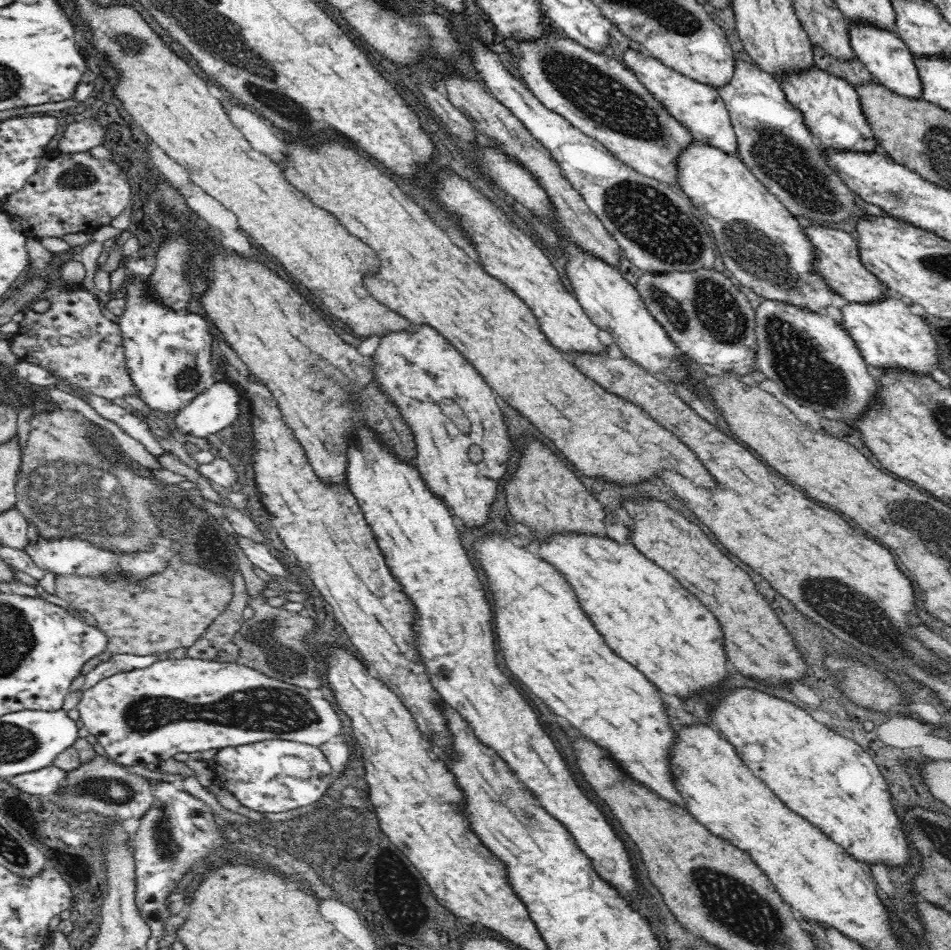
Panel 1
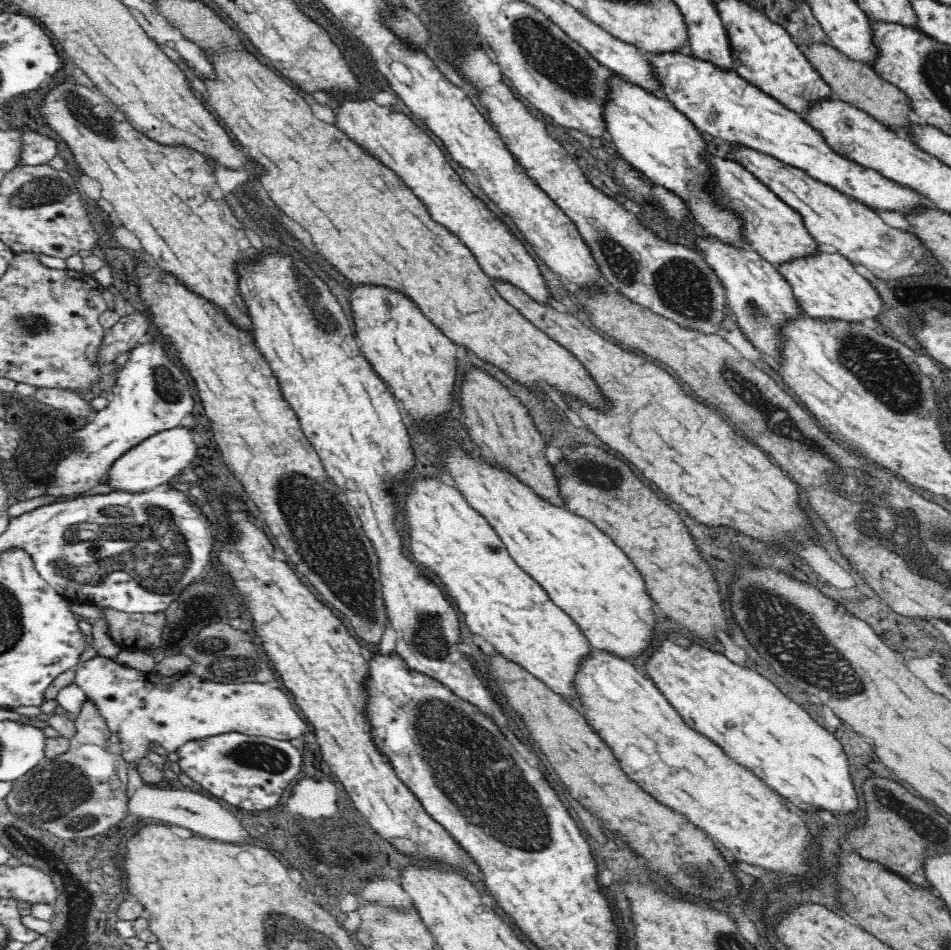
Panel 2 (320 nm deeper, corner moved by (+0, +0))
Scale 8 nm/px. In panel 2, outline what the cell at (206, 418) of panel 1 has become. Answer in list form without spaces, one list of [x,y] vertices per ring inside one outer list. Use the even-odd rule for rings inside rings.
[[[188,423],[170,430],[163,430],[155,436],[140,442],[140,445],[128,449],[109,467],[104,484],[114,492],[138,494],[152,488],[166,485],[170,478],[178,476],[196,456],[196,443],[192,442],[192,430]]]

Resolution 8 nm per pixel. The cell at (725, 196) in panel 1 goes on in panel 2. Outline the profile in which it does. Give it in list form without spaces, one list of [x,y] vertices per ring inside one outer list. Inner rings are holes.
[[[613,73],[606,78],[606,92],[602,119],[617,152],[652,182],[665,186],[687,203],[695,222],[702,226],[705,234],[711,234],[732,246],[749,248],[749,244],[740,237],[740,218],[732,211],[718,209],[702,187],[708,180],[708,167],[702,159],[702,152],[707,152],[708,144],[692,121],[667,99],[619,74]]]

